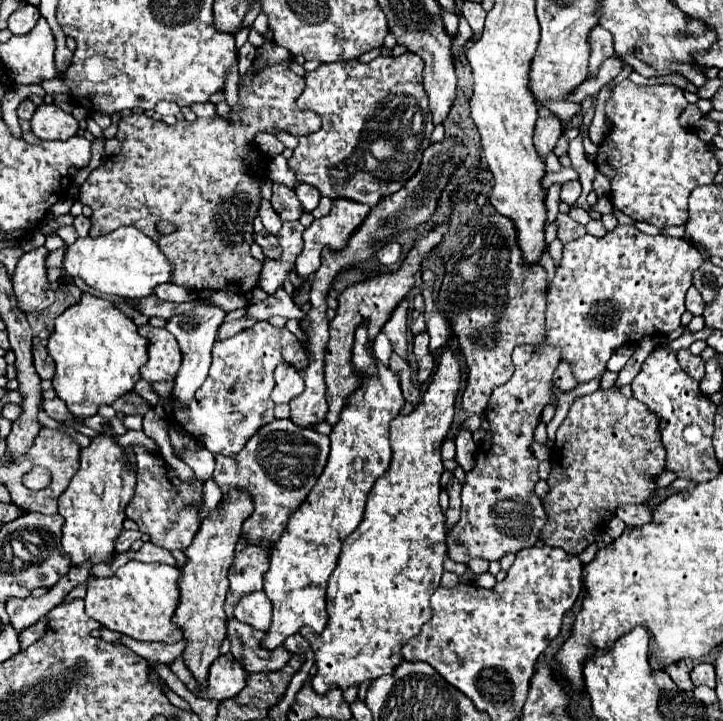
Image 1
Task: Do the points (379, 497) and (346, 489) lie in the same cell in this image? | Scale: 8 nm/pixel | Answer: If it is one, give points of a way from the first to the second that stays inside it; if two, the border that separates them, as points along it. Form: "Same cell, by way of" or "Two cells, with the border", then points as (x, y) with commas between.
Two cells, with the border (353, 532), (356, 528), (359, 528), (360, 522), (364, 519), (366, 500), (372, 486), (374, 486), (374, 482), (388, 470), (391, 460)

